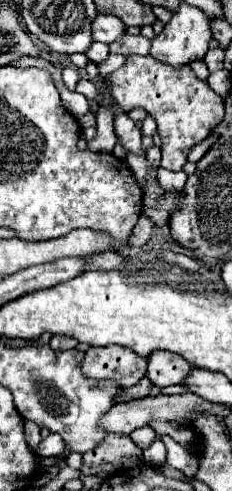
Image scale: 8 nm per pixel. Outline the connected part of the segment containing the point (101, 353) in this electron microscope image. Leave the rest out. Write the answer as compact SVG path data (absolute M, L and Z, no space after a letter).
M121 345L93 347L85 353L83 373L95 379L113 379L119 387L133 387L145 377L147 359L123 349Z

